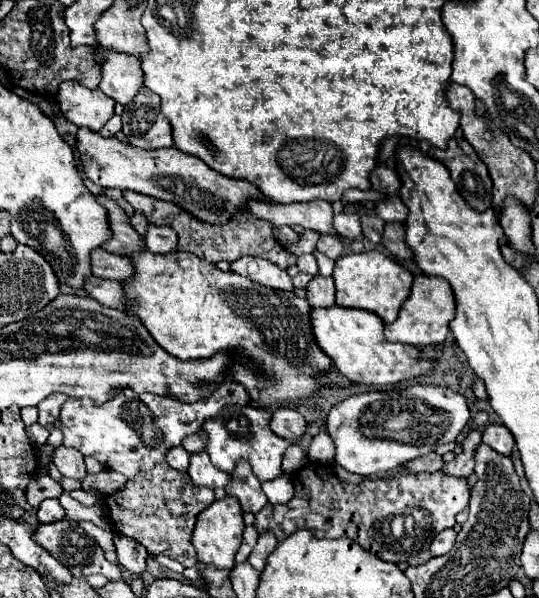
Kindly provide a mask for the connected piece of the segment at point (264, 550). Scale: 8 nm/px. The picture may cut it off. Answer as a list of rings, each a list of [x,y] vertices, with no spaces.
[[[262,533],[262,535],[258,537],[258,543],[256,543],[252,555],[248,557],[248,563],[250,563],[258,573],[262,573],[268,557],[270,557],[270,553],[276,549],[276,545],[278,545],[278,541],[276,541],[276,537],[274,537],[272,533]]]

